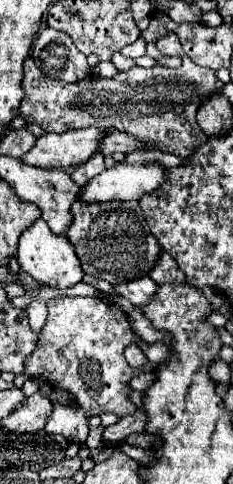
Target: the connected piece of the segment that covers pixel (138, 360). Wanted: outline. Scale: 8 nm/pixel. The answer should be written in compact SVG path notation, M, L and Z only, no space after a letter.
M135 343L125 349L124 355L129 365L134 369L141 368L146 362L146 356Z

